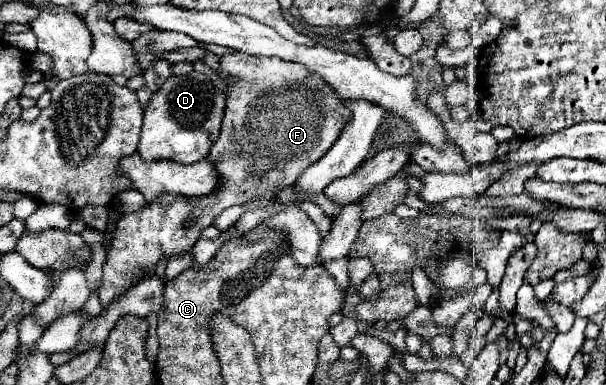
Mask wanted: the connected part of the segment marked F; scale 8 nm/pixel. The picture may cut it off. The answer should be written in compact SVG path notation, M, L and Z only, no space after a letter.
M232 50L230 54L220 56L220 70L216 74L220 78L232 78L232 82L226 86L226 110L222 130L208 154L208 160L212 160L216 164L216 170L220 172L220 190L196 198L164 192L156 200L148 202L144 208L122 214L106 256L104 278L98 290L100 302L112 302L112 298L130 288L124 286L124 274L132 274L132 270L140 270L140 266L156 266L162 256L174 256L190 250L200 238L200 230L210 226L222 210L236 204L276 198L280 190L292 186L308 166L312 166L332 148L344 126L352 120L352 112L348 112L346 100L340 100L334 88L330 88L318 74L312 74L300 64Z

